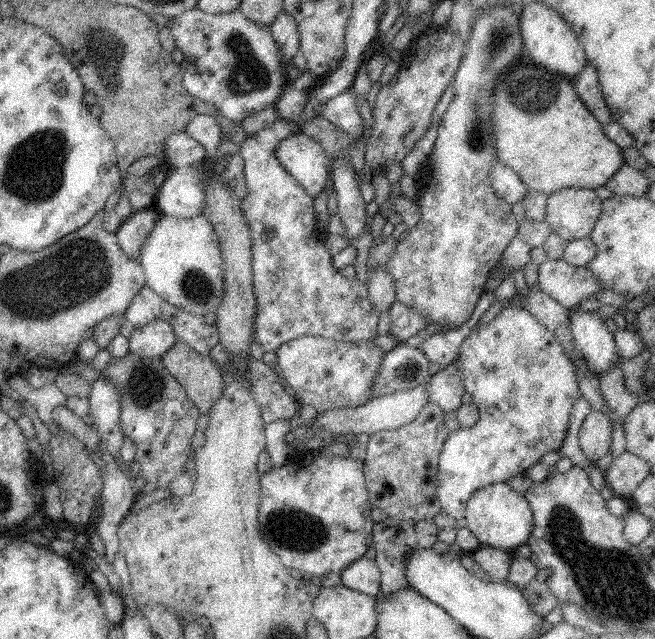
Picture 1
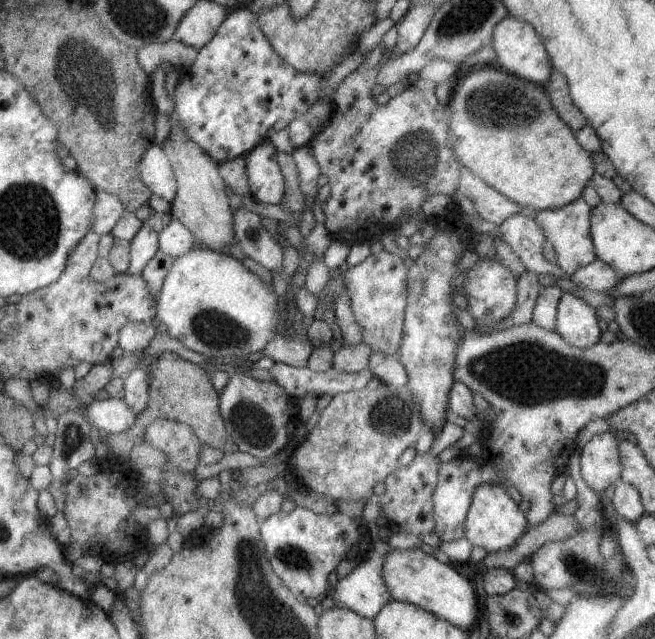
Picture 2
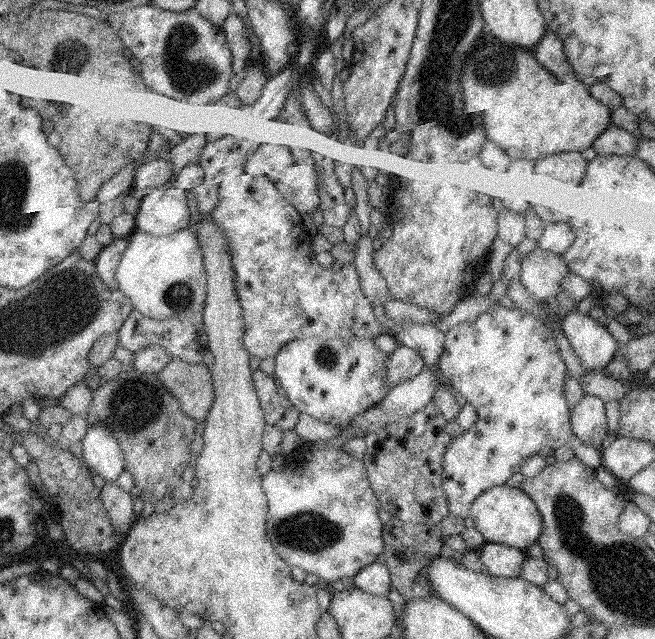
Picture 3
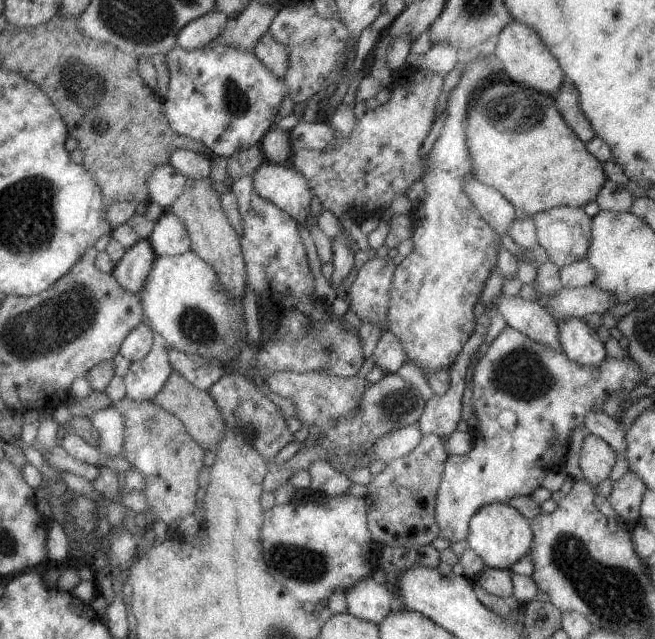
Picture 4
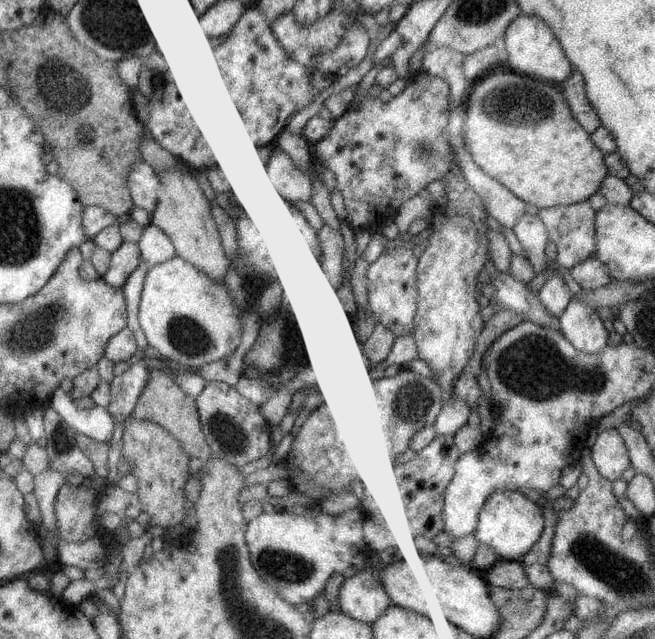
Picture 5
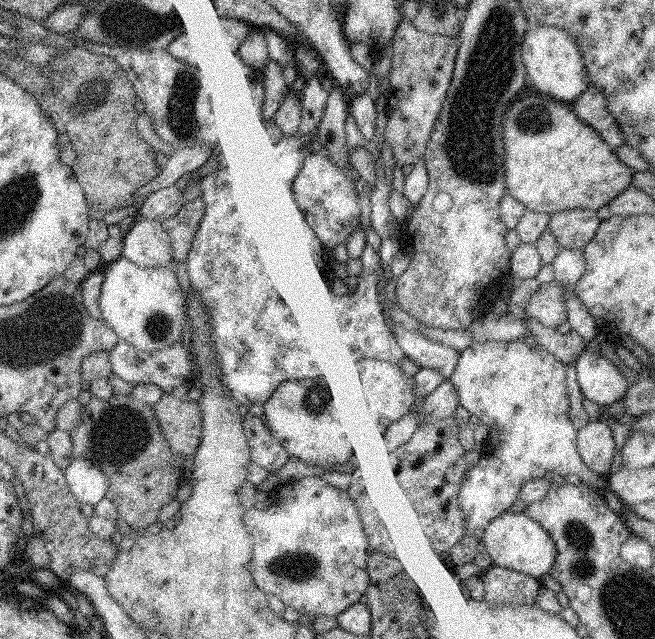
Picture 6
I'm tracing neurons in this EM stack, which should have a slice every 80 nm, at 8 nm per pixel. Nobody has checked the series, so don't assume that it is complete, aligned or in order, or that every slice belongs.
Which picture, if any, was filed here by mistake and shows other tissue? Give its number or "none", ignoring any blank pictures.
none

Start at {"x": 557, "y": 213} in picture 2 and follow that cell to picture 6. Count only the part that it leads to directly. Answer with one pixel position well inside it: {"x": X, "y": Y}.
{"x": 574, "y": 229}

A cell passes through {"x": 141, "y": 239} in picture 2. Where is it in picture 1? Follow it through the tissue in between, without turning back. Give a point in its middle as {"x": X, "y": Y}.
{"x": 133, "y": 231}

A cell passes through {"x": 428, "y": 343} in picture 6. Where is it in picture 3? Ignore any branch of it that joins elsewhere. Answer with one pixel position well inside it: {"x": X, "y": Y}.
{"x": 429, "y": 342}

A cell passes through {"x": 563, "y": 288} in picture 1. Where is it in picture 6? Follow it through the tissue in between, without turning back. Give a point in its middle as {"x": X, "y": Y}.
{"x": 547, "y": 305}

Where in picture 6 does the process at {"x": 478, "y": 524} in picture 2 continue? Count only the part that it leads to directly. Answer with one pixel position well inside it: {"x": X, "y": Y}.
{"x": 515, "y": 541}

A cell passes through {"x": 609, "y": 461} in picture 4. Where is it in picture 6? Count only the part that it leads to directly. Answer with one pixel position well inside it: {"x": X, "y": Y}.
{"x": 594, "y": 445}

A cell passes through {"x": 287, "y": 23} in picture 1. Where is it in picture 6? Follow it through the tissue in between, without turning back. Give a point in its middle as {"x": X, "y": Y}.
{"x": 275, "y": 87}

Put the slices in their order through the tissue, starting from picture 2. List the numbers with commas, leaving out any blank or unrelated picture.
2, 5, 4, 1, 3, 6

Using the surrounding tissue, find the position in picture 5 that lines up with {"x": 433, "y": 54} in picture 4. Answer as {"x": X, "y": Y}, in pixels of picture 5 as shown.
{"x": 439, "y": 51}

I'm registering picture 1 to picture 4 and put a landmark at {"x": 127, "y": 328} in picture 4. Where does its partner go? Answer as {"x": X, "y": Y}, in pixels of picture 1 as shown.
{"x": 133, "y": 288}

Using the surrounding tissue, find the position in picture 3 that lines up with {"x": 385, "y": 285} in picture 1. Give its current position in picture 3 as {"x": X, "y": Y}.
{"x": 373, "y": 283}

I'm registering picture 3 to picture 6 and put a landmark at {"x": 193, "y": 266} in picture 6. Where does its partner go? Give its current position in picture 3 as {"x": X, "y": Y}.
{"x": 210, "y": 227}

